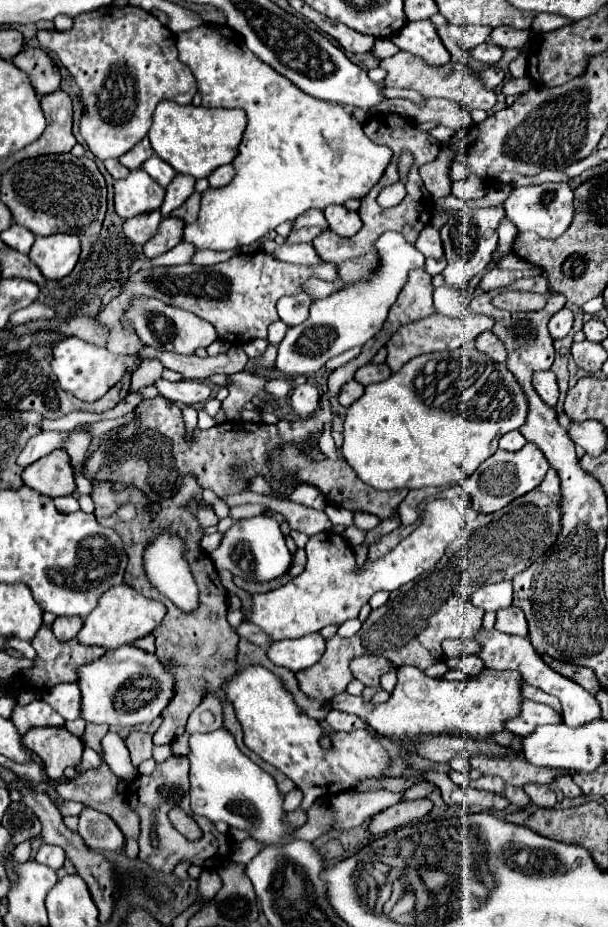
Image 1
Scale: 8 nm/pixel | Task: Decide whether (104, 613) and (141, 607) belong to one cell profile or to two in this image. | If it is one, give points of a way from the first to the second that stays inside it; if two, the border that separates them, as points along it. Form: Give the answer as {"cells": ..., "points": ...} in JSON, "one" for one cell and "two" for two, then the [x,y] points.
{"cells":"one","points":[[128,617]]}

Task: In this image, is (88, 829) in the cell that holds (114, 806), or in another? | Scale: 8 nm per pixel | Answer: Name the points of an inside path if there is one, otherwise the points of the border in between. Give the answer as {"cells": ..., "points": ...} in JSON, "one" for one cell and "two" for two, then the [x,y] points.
{"cells":"two","points":[[85,805],[104,812],[115,820],[117,826],[121,828],[125,835],[124,854]]}

